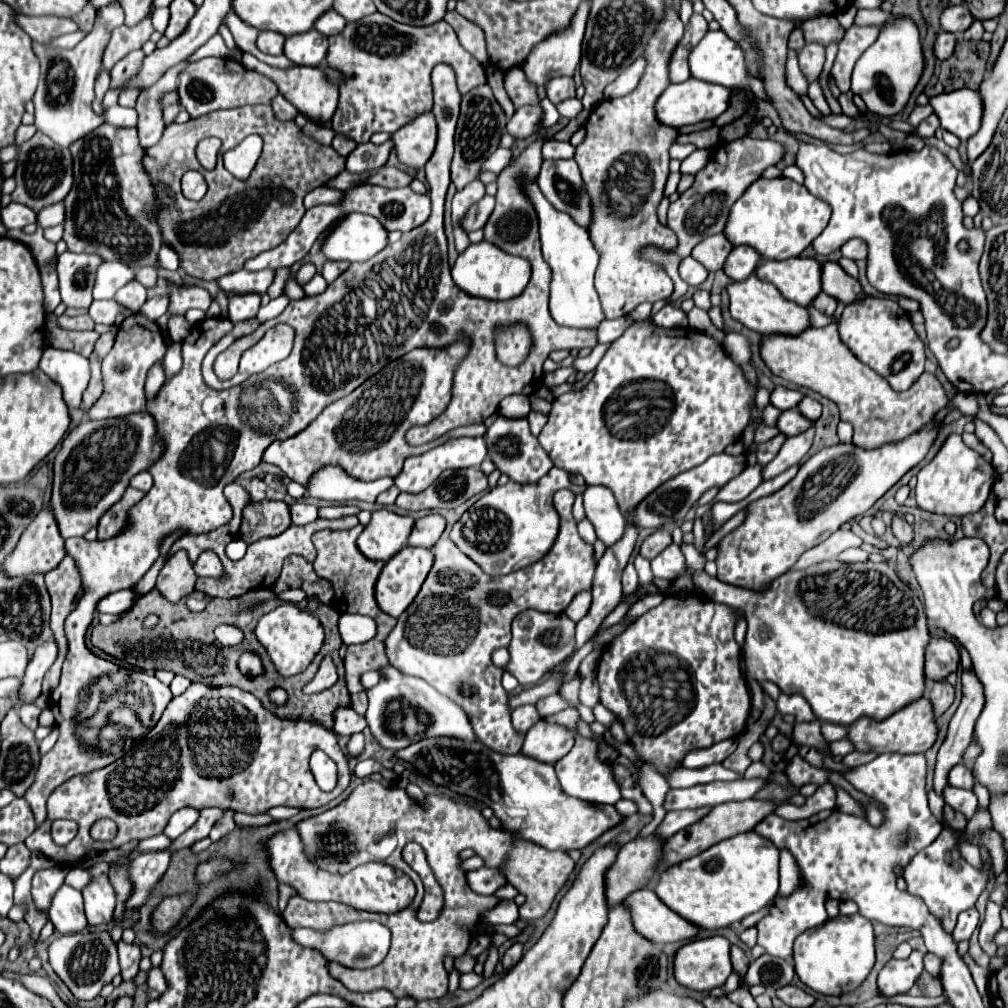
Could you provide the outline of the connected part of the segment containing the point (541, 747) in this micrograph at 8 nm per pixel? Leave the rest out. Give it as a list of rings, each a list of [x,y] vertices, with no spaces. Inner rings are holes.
[[[541,720],[527,732],[521,754],[545,764],[555,764],[571,750],[571,746],[573,746],[571,732],[555,724],[545,724]]]

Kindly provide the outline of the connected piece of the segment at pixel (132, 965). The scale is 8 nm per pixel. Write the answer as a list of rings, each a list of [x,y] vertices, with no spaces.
[[[123,940],[119,942],[119,964],[121,964],[121,978],[123,982],[133,980],[139,972],[139,960],[141,960],[141,950],[137,944],[125,944]]]

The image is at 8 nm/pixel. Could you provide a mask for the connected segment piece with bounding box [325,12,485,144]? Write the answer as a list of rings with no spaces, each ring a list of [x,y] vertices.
[[[375,12],[365,20],[349,22],[343,32],[331,36],[325,62],[345,76],[331,128],[357,144],[369,142],[375,132],[393,134],[417,114],[431,110],[431,70],[439,62],[453,66],[461,94],[485,82],[483,66],[459,44],[455,30],[445,20],[431,26],[411,26]]]

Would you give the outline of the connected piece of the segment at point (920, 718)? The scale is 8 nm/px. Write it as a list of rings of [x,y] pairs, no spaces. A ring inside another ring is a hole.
[[[927,696],[921,700],[915,700],[907,708],[895,712],[891,718],[883,722],[873,722],[869,718],[857,720],[851,724],[847,738],[853,742],[853,746],[859,752],[875,752],[875,754],[885,754],[885,752],[897,752],[897,754],[925,754],[937,740],[937,722],[935,714],[931,712],[931,702]]]

